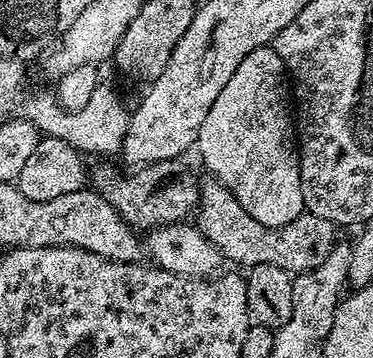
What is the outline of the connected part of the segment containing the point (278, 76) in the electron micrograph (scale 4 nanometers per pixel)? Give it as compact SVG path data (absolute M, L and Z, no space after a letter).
M271 46L251 50L235 74L231 74L231 82L219 90L219 98L215 98L211 110L207 110L207 118L203 118L195 145L196 151L201 151L201 160L209 167L208 171L233 191L243 210L247 210L255 222L263 222L263 226L272 228L299 218L305 211L299 148L295 143L294 129L285 128L285 111L291 108L291 96L285 93L285 84L285 63L277 51Z

